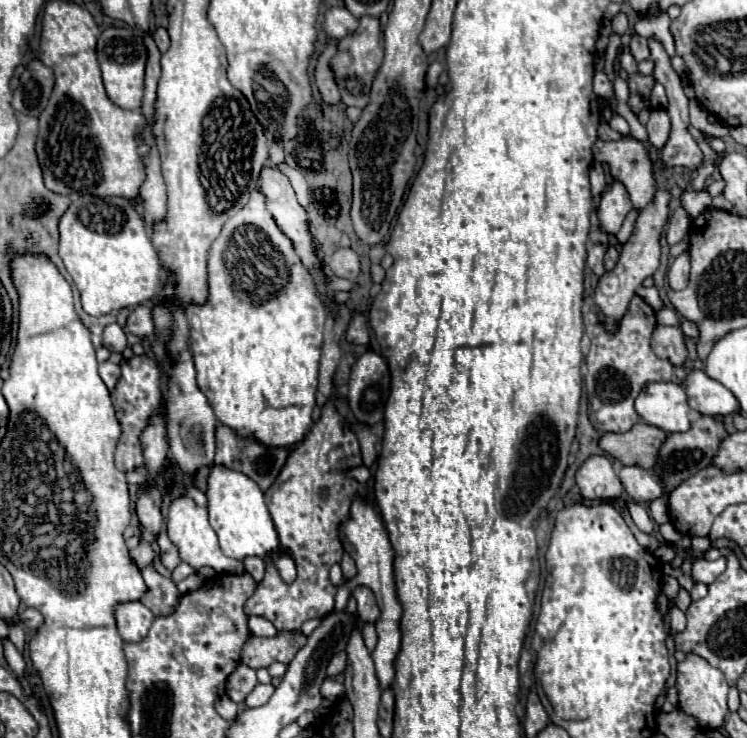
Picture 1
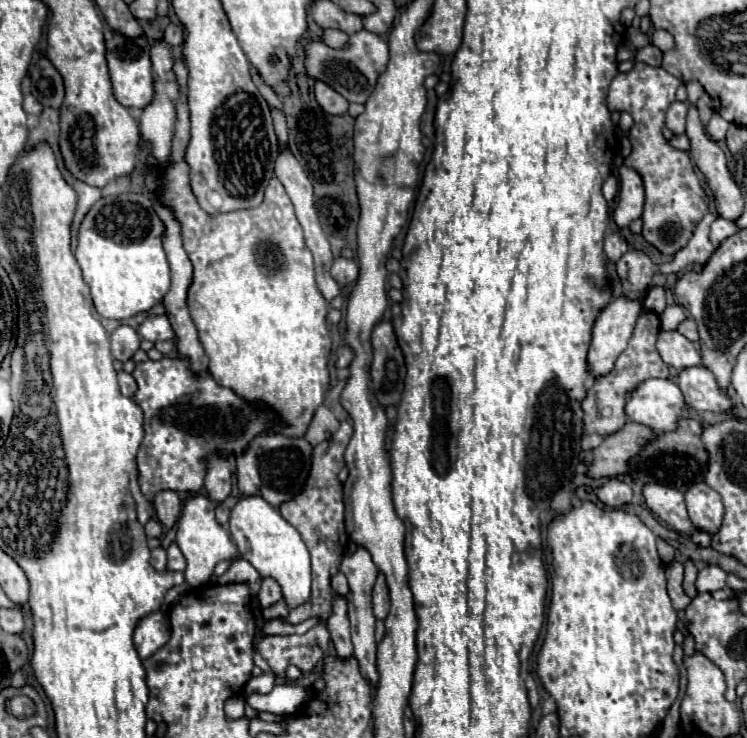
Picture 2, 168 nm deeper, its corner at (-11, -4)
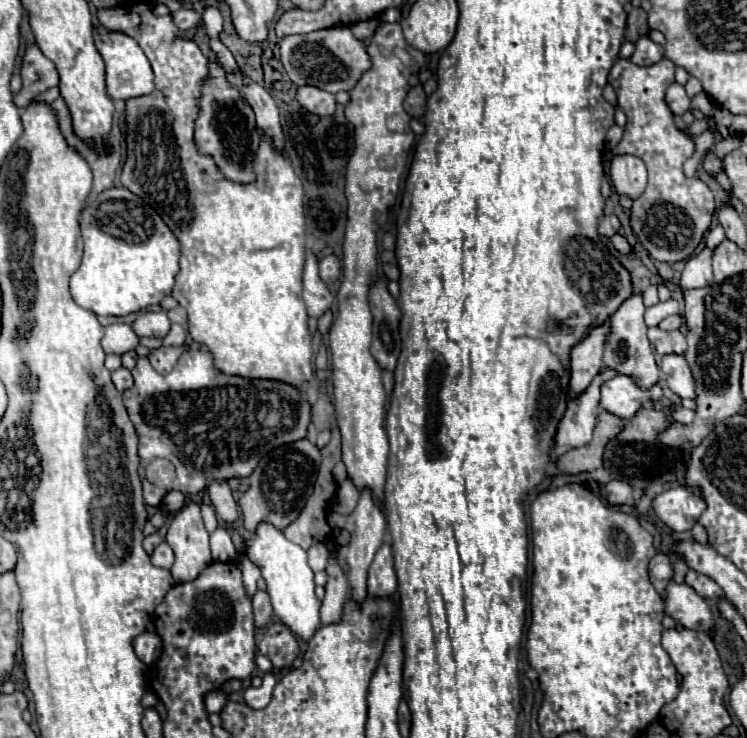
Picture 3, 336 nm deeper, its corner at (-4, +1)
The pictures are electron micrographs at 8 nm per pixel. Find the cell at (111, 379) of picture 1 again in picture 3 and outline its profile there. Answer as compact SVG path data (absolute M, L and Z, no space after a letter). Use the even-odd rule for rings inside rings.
M117 368L115 372L111 372L111 378L113 378L113 384L115 384L115 388L119 392L133 386L133 376L131 376L131 372L127 368Z

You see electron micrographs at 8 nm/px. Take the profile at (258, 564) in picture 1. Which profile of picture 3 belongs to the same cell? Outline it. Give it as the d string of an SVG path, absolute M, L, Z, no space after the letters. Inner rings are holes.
M257 590L257 594L253 596L253 614L255 614L255 628L263 628L271 620L273 608L267 590Z

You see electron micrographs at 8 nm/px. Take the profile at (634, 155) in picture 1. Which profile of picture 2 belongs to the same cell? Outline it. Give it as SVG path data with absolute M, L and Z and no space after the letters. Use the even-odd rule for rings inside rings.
M636 63L632 71L618 73L610 83L608 91L608 105L614 105L612 109L622 109L630 113L634 119L634 127L630 131L632 153L624 159L624 165L636 169L644 179L646 203L642 215L642 237L664 255L674 255L676 251L684 249L698 221L708 213L706 195L692 167L688 151L674 149L662 135L666 109L674 101L678 85L680 81L674 75L670 75L664 67Z

